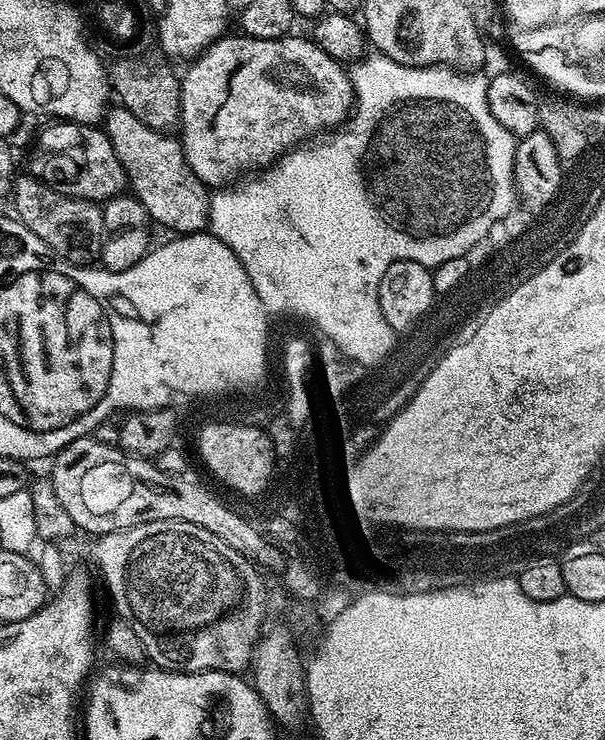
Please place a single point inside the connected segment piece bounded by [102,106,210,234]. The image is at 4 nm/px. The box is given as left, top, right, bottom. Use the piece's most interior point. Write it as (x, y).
(158, 174)

